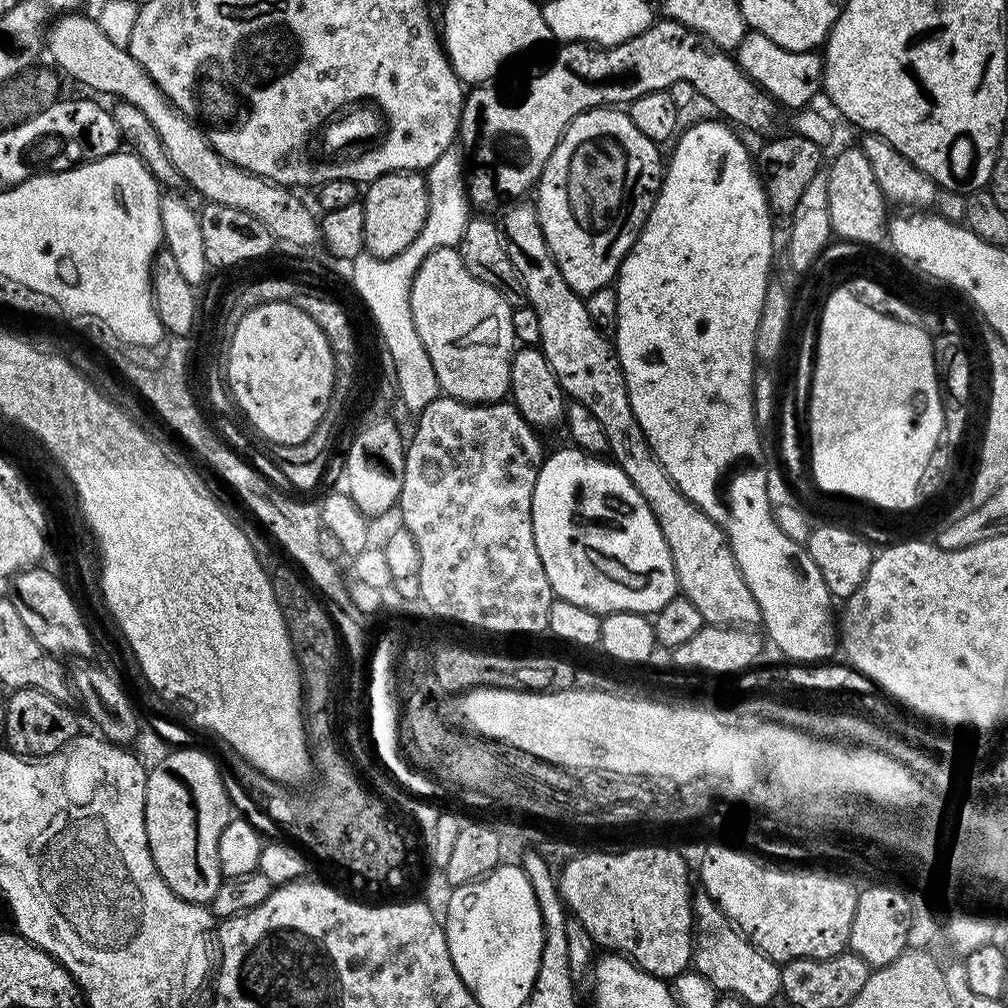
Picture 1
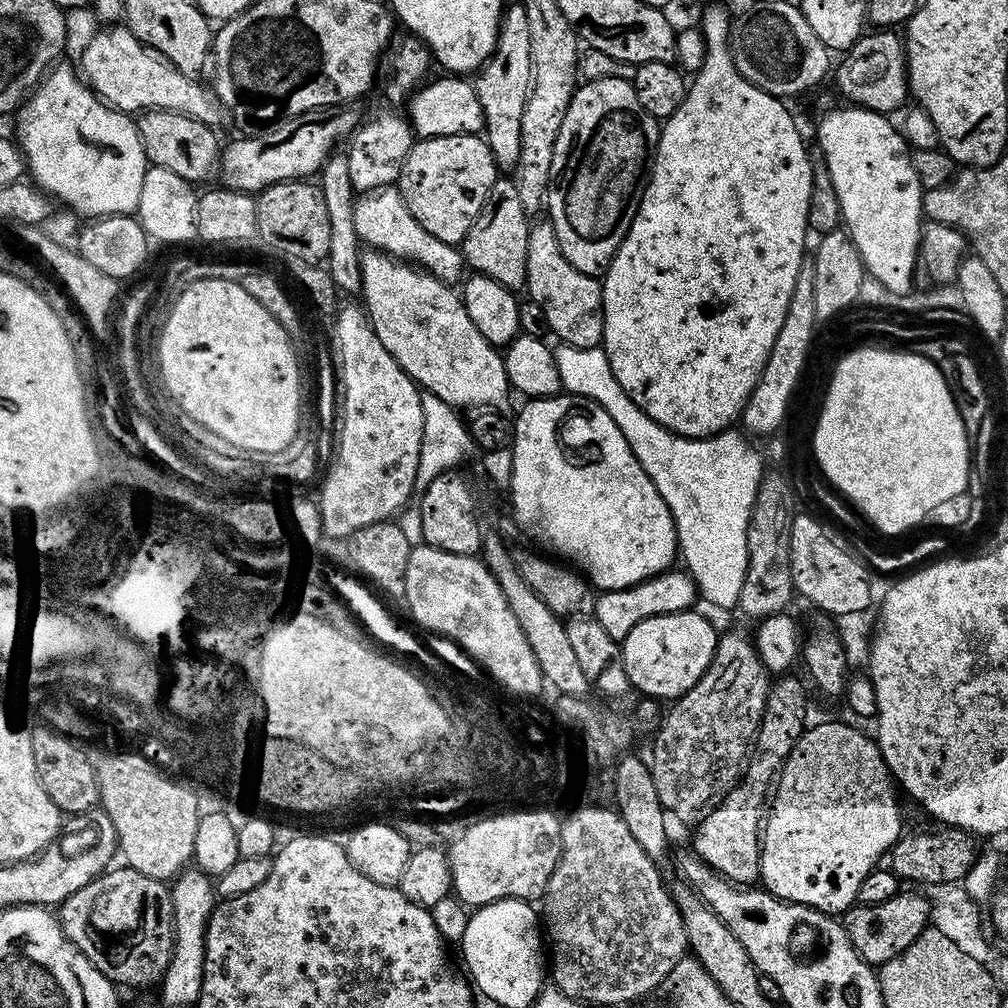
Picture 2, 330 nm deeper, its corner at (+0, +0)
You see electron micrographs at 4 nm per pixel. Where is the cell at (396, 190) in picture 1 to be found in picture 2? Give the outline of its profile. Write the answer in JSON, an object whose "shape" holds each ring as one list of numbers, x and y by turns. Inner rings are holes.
{"shape":[[476,134,434,136,417,139,404,159,398,187,406,202,406,210,414,214,418,226,434,234,442,242,463,245,474,218,490,194,490,186,498,178,498,165,488,149,487,140]]}

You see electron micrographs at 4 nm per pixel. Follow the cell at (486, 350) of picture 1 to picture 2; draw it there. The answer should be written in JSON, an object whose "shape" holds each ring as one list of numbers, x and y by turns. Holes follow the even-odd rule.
{"shape":[[399,187,382,188,367,198,357,199,353,206,353,218,361,245,377,252,386,252,413,266,419,265,425,272,442,281,455,282,454,280,461,279,460,271,465,271,466,268,461,249,434,238,434,234,429,234,427,230,422,230,422,226,418,226,418,221,414,219,414,214,406,210,406,202]]}

